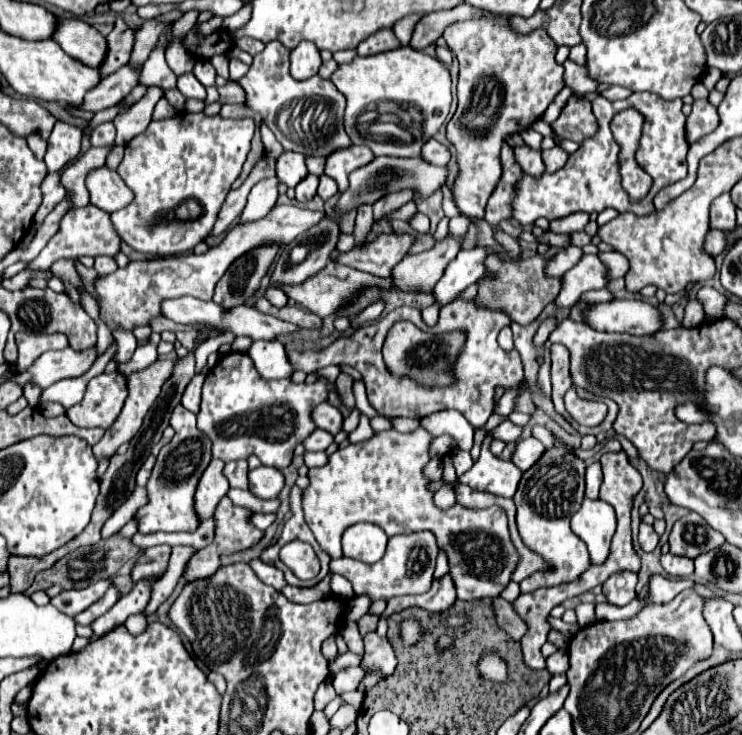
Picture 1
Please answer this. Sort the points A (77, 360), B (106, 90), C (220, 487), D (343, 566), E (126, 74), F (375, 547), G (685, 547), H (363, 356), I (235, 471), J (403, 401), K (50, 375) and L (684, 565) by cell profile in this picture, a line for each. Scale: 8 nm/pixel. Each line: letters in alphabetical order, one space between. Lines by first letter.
A K
B E
C
D
F
G
H J
I
L

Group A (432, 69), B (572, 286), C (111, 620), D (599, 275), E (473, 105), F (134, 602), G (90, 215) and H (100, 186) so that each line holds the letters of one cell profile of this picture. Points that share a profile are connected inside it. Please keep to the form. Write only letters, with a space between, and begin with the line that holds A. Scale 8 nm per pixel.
A
B D
C F
E
G
H

